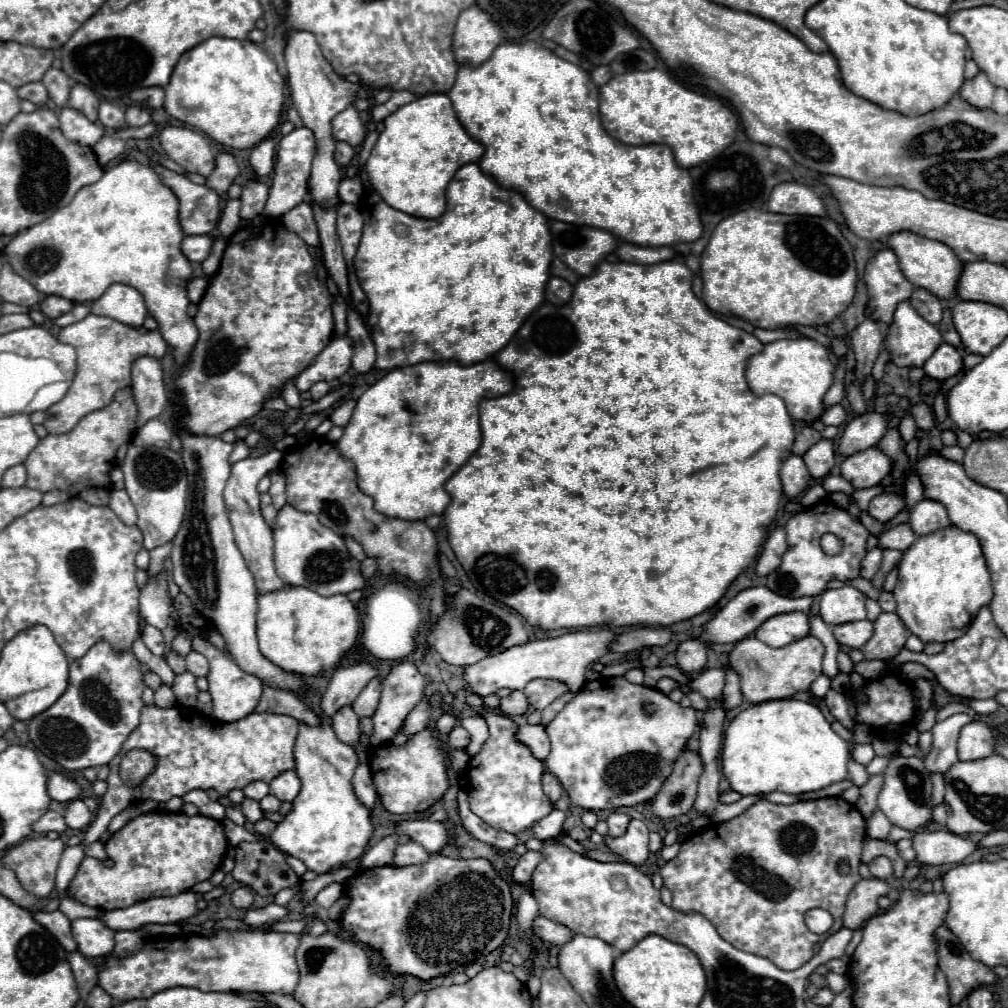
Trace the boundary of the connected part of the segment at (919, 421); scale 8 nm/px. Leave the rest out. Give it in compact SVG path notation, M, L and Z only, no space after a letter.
M925 402L913 404L913 406L909 408L909 412L913 414L913 420L915 420L915 424L917 424L919 430L929 430L929 428L933 428L933 424L935 424L933 412L931 412L931 408L929 408Z

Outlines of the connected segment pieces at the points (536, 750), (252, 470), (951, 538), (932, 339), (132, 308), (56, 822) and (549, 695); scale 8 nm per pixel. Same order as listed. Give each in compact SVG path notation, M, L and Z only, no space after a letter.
M525 724L519 728L517 732L517 740L527 744L533 752L535 758L539 760L545 760L549 756L549 750L551 750L551 742L549 742L549 736L545 732L545 726L543 724Z
M271 450L259 458L245 458L241 462L235 462L231 466L231 478L227 480L225 494L223 494L225 508L227 508L227 514L229 514L229 520L233 526L233 534L235 534L235 544L241 550L245 564L255 578L255 586L257 586L259 594L279 590L285 586L285 582L277 576L275 566L273 566L273 534L271 534L271 526L265 522L265 518L261 514L259 492L257 492L257 482L271 470L279 468L281 460L283 460L283 452Z
M955 526L917 538L917 542L903 552L899 562L899 582L893 596L897 602L897 616L923 644L947 644L957 640L967 632L979 608L987 606L993 598L979 540Z
M901 302L895 310L895 320L893 324L887 328L885 334L885 342L883 342L883 350L881 350L872 369L872 377L875 381L879 381L884 376L886 364L890 361L897 366L915 366L921 368L929 358L931 352L935 352L935 348L939 348L939 344L943 344L941 332L935 328L935 324L929 324L927 320L923 320L909 302Z
M125 284L109 286L109 290L91 304L91 312L97 316L113 318L121 324L135 326L135 328L141 326L147 316L143 296L135 288Z
M45 812L35 824L33 824L33 832L37 832L37 834L45 834L45 832L49 832L49 830L55 830L55 832L63 832L67 826L65 826L65 820L63 820L63 816L61 814L57 814L57 812Z
M531 680L525 686L525 696L529 698L529 704L537 710L547 708L555 698L567 692L567 684L559 680Z

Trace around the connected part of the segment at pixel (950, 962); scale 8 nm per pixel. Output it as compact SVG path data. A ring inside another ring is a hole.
M939 926L935 930L935 938L939 968L947 978L951 1004L959 1004L973 988L997 982L993 970L981 962L971 960L967 950L961 946L957 936L949 928Z

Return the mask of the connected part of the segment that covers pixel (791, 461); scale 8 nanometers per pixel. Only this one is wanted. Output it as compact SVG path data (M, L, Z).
M791 454L783 466L781 466L781 482L783 482L783 492L787 498L795 498L797 494L801 494L805 488L807 488L807 482L809 482L809 472L803 464L803 458L801 456L795 456Z

